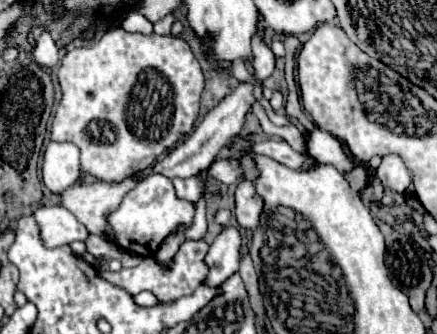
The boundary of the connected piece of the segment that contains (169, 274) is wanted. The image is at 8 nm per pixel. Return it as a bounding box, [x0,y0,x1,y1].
[100,241,208,303]

